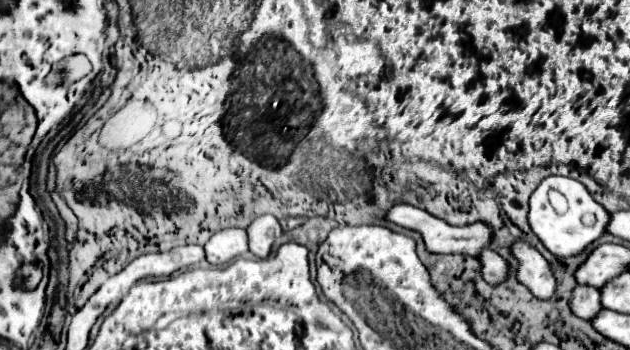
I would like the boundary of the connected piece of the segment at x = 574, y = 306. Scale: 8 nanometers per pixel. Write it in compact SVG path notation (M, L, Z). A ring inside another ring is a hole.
M575 286L573 296L569 300L569 308L575 316L583 318L583 320L591 320L593 314L597 314L603 306L599 300L599 290L591 288L591 286Z

